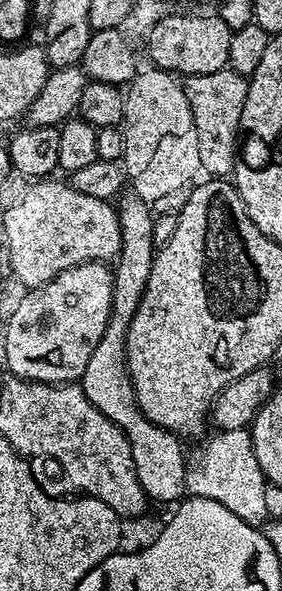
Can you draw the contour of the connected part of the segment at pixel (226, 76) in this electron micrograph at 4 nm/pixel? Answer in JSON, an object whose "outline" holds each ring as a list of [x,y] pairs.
{"outline":[[[229,69],[188,75],[184,79],[184,88],[199,137],[200,165],[203,172],[210,177],[229,176],[238,158],[242,114],[248,97],[247,76]]]}

